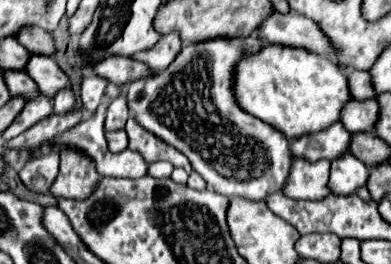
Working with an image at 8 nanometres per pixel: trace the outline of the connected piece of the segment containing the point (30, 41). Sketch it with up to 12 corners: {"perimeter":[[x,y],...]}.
{"perimeter":[[44,29],[16,37],[30,53],[54,55],[54,39]]}

